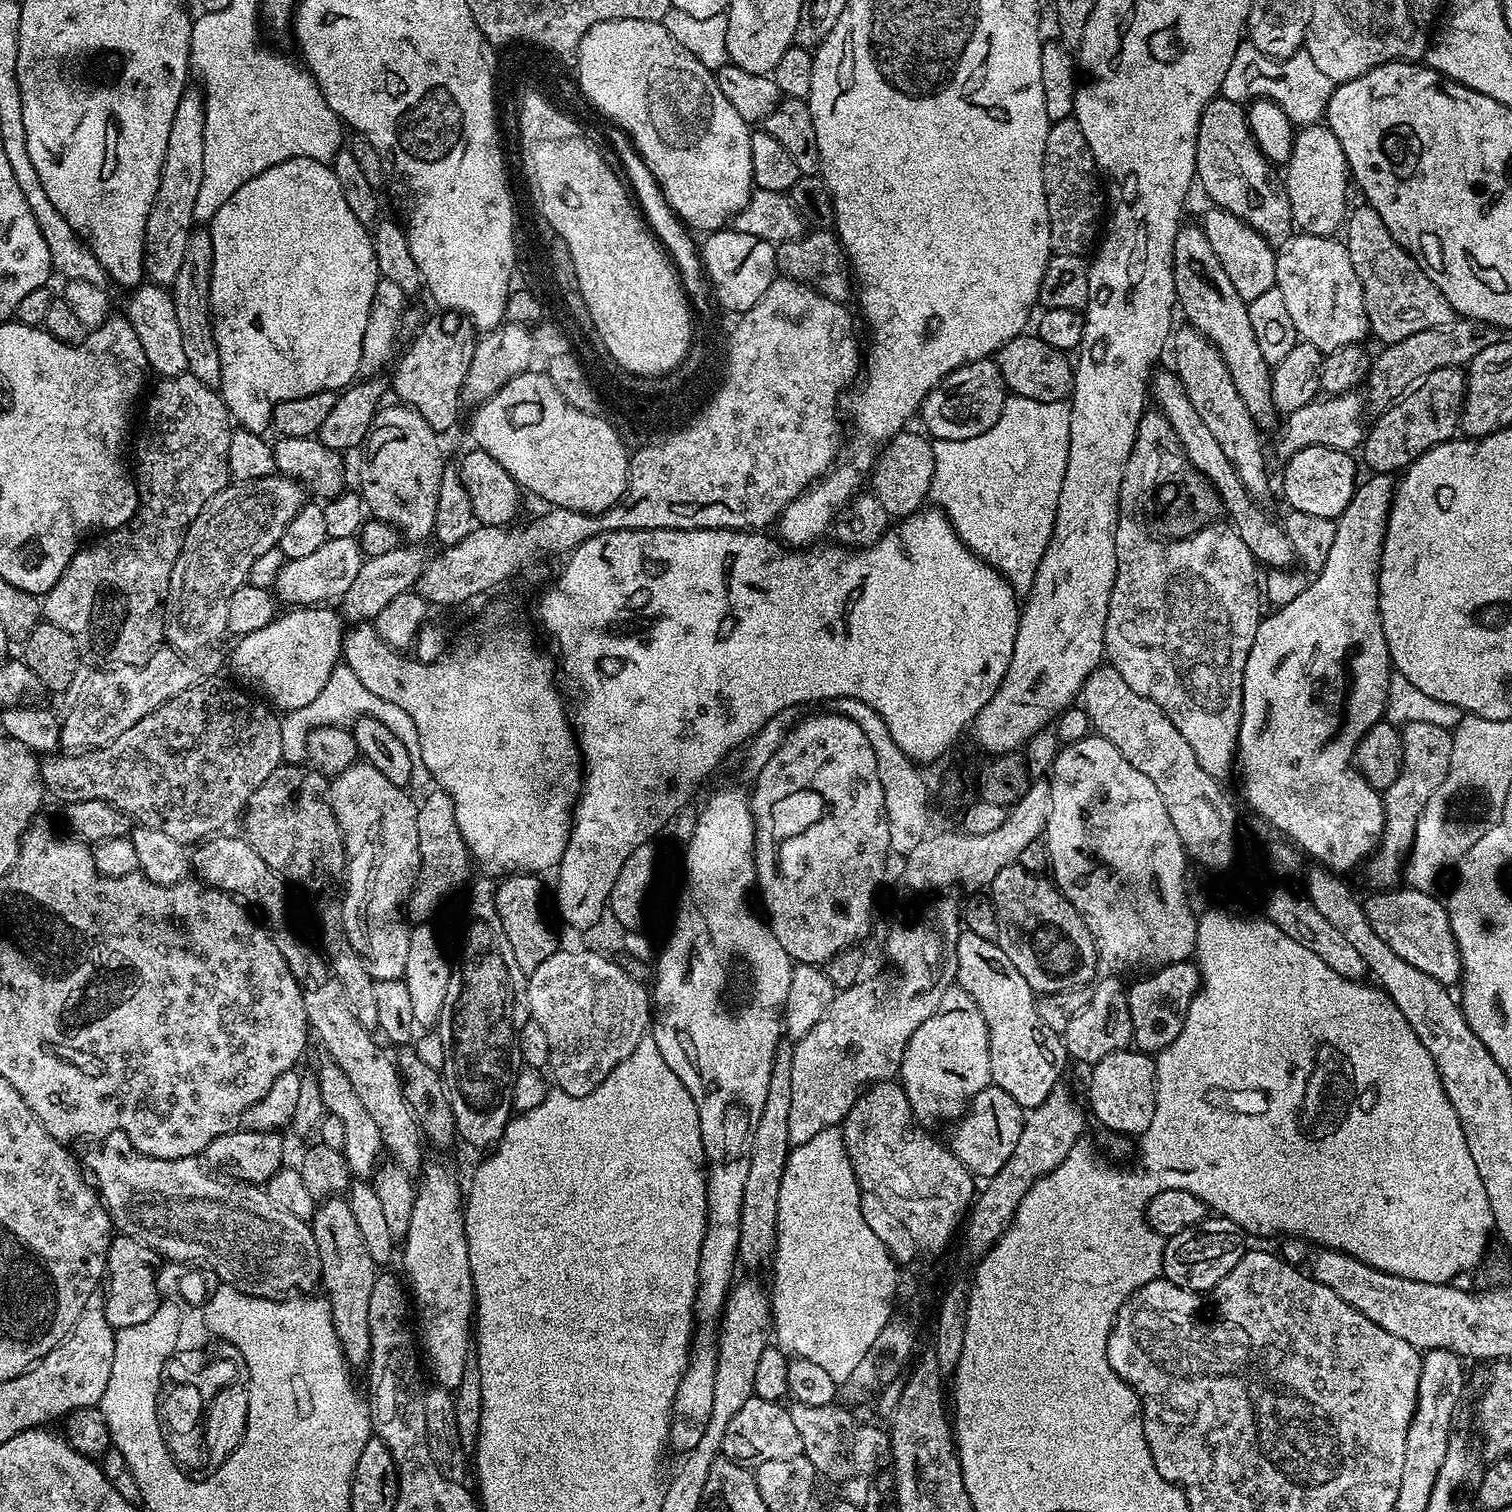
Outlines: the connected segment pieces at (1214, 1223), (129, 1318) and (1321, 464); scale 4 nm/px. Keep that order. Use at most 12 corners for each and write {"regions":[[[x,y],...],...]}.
{"regions":[[[1215,1214],[1167,1237],[1162,1276],[1207,1294],[1238,1266],[1245,1233]],[[113,1235],[104,1313],[138,1326],[162,1300],[153,1249]],[[1298,448],[1284,468],[1294,512],[1337,517],[1350,502],[1352,456]]]}

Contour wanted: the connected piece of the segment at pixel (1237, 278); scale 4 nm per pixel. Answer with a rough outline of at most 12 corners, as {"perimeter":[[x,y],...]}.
{"perimeter":[[1209,208],[1202,227],[1234,290],[1276,287],[1277,249],[1245,220]]}

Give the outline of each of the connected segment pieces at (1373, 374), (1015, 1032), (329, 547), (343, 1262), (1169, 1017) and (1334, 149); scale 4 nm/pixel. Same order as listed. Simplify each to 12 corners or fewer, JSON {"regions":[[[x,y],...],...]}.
{"regions":[[[1454,318],[1381,347],[1367,387],[1407,393],[1434,370],[1468,365],[1497,338]],[[964,930],[958,984],[981,1008],[991,1083],[1025,1110],[1057,1087],[1037,993]],[[356,536],[281,563],[288,606],[342,598],[365,559]],[[343,1195],[315,1205],[332,1325],[353,1369],[370,1358],[378,1265]],[[1183,960],[1127,989],[1135,1047],[1162,1051],[1200,988]],[[1326,124],[1295,133],[1284,181],[1293,223],[1343,229],[1350,169]]]}

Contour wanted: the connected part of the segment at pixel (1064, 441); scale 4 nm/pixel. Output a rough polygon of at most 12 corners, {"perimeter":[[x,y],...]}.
{"perimeter":[[1009,395],[932,440],[931,499],[1017,593],[1052,537],[1071,407]]}

